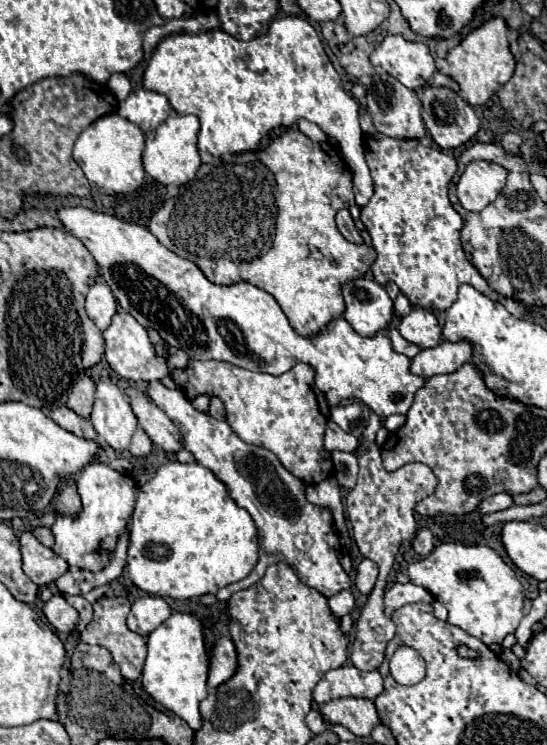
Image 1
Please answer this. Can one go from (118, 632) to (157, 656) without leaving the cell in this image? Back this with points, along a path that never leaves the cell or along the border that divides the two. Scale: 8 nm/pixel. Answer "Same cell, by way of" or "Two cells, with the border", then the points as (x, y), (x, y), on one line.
Two cells, with the border (140, 680), (144, 668), (144, 663), (147, 657), (146, 639)

